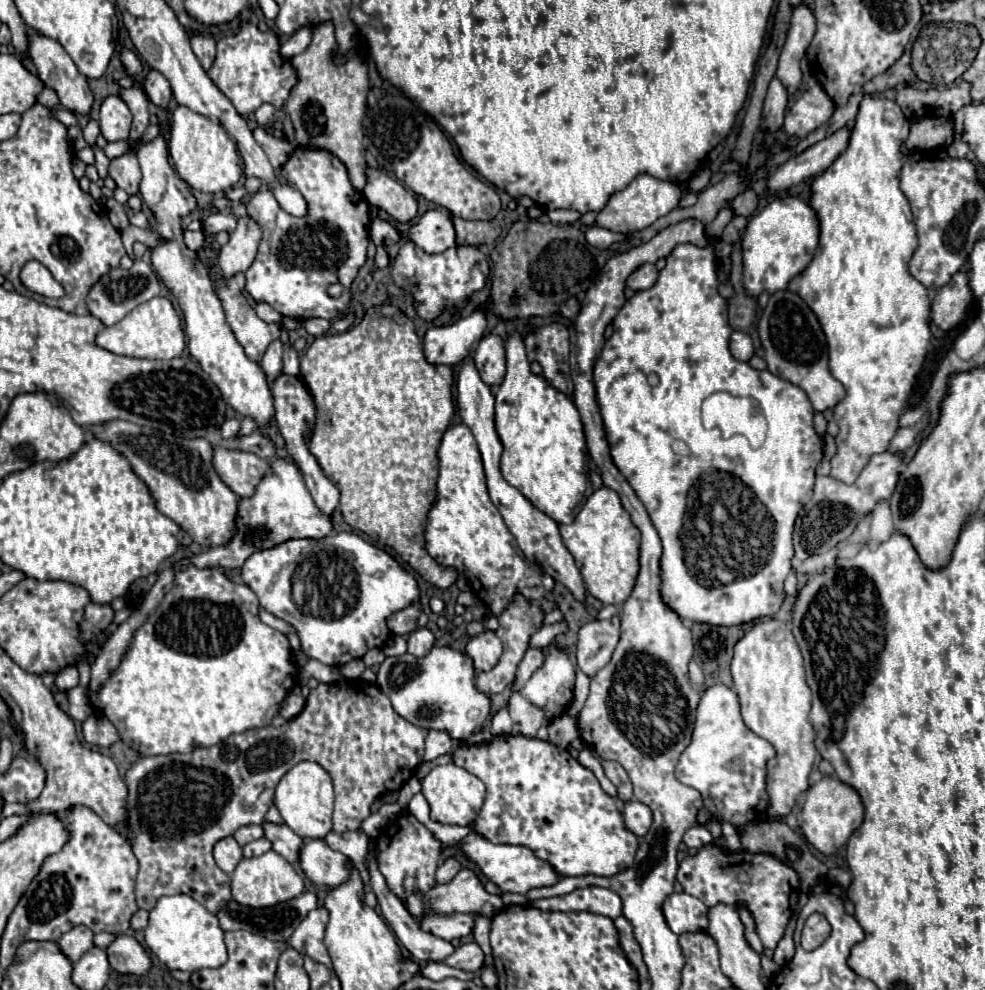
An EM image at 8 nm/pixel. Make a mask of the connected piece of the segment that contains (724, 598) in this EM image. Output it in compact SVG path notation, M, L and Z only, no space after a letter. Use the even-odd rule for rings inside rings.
M677 244L677 248L667 256L667 264L665 268L659 272L657 282L653 284L653 288L635 292L625 306L621 308L621 312L613 318L613 336L605 342L605 348L597 360L597 364L593 370L593 381L597 388L597 404L603 416L603 424L605 424L605 432L607 432L607 442L611 446L611 458L615 462L615 466L619 468L619 472L627 478L627 482L631 484L631 488L635 490L635 494L639 496L639 500L645 504L653 526L657 528L661 540L663 540L663 556L661 556L661 596L665 600L665 604L669 608L673 608L683 620L689 622L705 622L705 624L721 624L721 626L735 626L735 624L743 624L743 622L751 622L763 616L773 616L783 600L785 600L785 592L783 592L783 580L787 578L787 574L791 572L791 558L793 558L793 542L791 542L791 534L793 534L793 524L795 518L799 514L799 510L803 508L803 504L811 498L813 494L813 482L815 482L815 468L823 458L823 438L815 432L813 428L813 406L809 402L809 398L803 398L803 402L807 404L805 408L805 422L803 422L803 432L799 432L799 444L793 442L791 438L767 438L767 442L759 448L753 450L749 446L747 440L743 438L721 438L719 436L719 428L713 430L705 430L701 424L701 402L711 396L713 392L719 390L727 390L735 396L755 396L755 386L763 384L763 398L769 398L769 394L773 394L773 376L769 370L761 370L757 372L755 368L751 368L747 362L739 362L731 356L729 352L729 336L731 336L731 326L727 322L727 310L729 304L727 300L719 294L719 276L717 276L717 258L715 258L715 250L713 246L705 246L699 248L695 244ZM673 444L685 444L687 452L677 452L673 450ZM717 570L731 570L731 580L729 582L721 582L717 578Z

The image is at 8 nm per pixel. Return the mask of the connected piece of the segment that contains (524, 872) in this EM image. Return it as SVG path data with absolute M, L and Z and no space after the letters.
M469 834L461 842L461 852L477 862L483 870L483 874L495 882L503 892L515 892L515 894L527 894L531 888L543 888L553 886L559 882L559 874L553 870L553 866L541 858L537 858L529 848L525 846L511 846L511 844L493 844L485 840L479 834Z

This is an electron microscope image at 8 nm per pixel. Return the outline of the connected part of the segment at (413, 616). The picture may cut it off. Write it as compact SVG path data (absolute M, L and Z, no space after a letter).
M407 606L405 610L393 614L389 620L387 620L387 626L391 632L395 634L409 634L417 628L417 618L419 618L421 610L417 606Z

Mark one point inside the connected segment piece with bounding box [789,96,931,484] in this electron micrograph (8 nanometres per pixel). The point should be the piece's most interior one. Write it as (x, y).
(858, 283)

